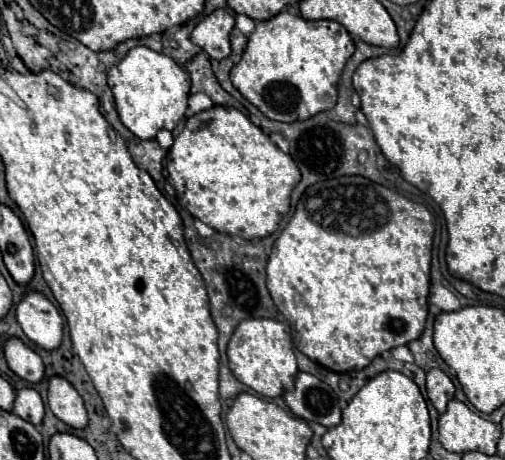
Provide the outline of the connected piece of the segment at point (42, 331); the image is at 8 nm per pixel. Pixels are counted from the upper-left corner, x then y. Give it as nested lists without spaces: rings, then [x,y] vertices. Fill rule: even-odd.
[[[28,291],[16,307],[16,317],[22,331],[36,347],[54,351],[62,345],[62,317],[58,309],[42,293]]]

